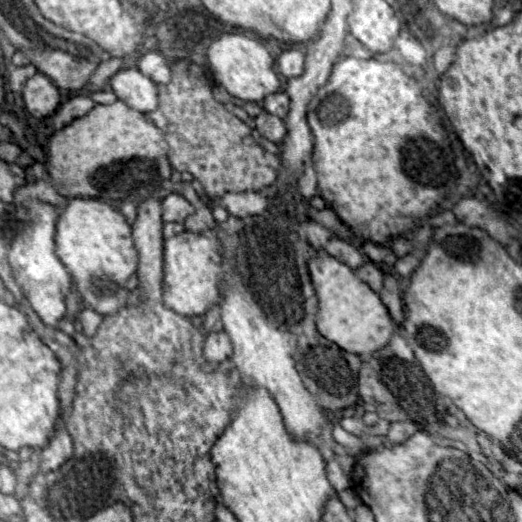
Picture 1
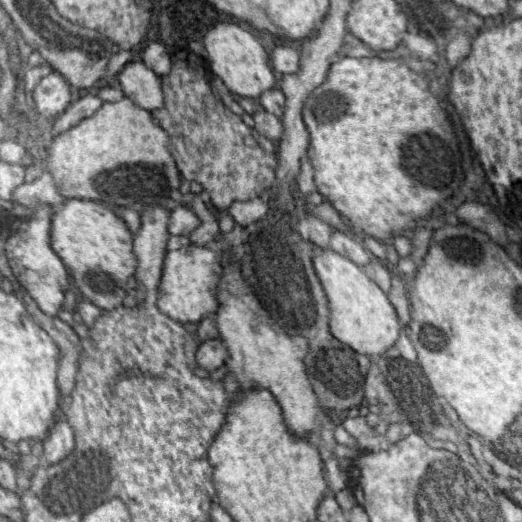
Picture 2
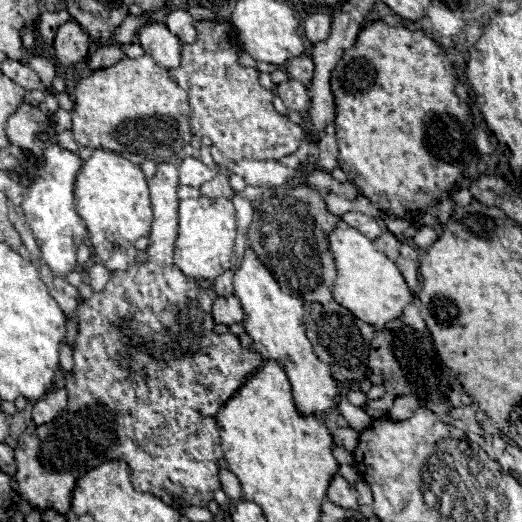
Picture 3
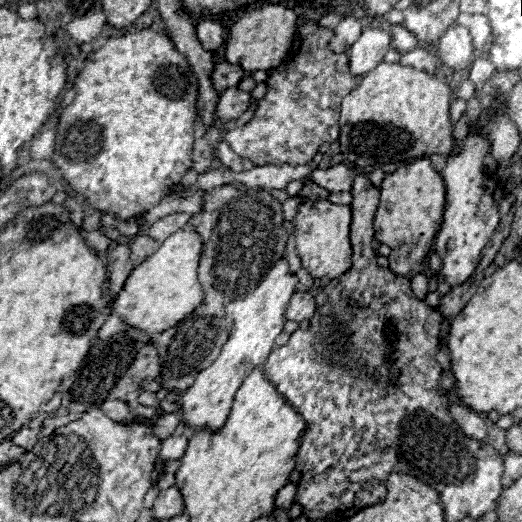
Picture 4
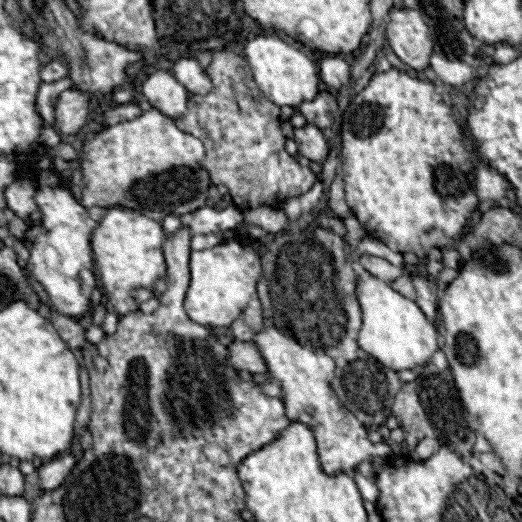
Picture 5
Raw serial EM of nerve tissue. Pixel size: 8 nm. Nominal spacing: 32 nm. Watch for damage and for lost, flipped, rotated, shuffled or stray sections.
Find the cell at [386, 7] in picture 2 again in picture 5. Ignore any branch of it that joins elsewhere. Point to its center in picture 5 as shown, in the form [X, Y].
[408, 35]

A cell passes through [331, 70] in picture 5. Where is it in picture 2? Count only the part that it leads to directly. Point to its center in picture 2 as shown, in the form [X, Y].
[285, 60]

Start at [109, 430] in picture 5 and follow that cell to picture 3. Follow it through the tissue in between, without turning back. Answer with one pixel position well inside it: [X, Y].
[158, 409]

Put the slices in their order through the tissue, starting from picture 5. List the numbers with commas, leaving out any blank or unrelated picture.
5, 4, 3, 1, 2

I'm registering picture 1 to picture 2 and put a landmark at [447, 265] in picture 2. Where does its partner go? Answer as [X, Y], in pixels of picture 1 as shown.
[446, 264]

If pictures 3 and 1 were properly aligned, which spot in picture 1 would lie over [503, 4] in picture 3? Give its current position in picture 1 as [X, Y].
[470, 31]

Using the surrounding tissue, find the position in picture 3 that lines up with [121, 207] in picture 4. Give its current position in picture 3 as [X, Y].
[405, 206]

